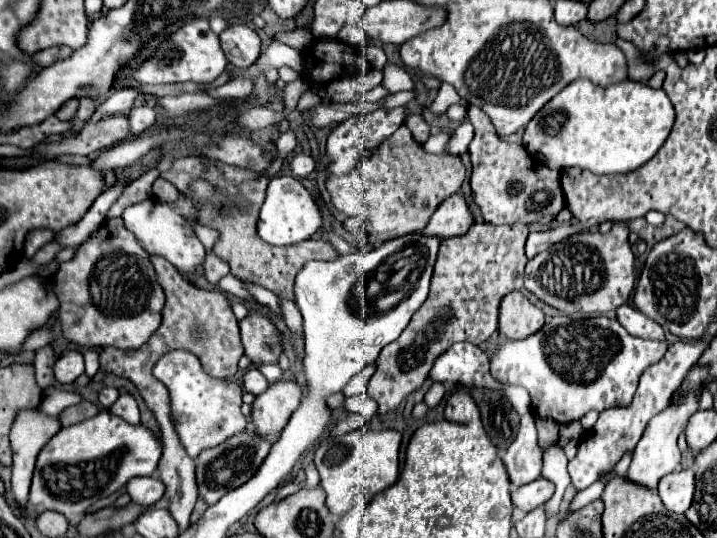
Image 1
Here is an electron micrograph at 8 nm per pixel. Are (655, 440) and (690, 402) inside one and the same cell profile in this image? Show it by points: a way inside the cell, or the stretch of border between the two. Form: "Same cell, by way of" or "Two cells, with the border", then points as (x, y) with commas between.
Same cell, by way of (672, 420)

